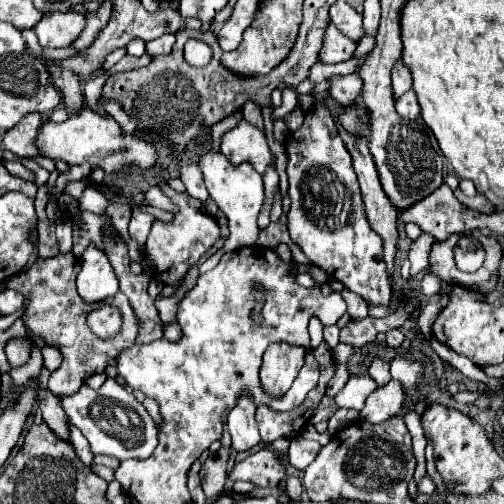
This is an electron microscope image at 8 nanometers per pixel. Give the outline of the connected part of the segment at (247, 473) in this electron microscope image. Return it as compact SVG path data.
M263 448L251 454L247 460L237 462L229 472L229 480L245 480L255 486L269 488L285 480L285 468L273 448Z

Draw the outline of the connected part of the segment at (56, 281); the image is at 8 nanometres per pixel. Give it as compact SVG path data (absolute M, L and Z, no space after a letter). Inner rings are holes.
M67 252L67 254L57 254L53 258L37 258L25 274L10 278L6 283L6 288L19 290L25 296L25 302L27 302L27 308L23 314L25 326L35 336L39 334L41 338L45 338L49 346L57 346L63 354L63 364L49 378L49 390L55 396L75 394L81 388L83 378L103 372L109 360L113 360L121 348L133 346L137 336L137 320L135 320L133 308L129 306L128 298L118 291L112 299L92 304L85 302L83 298L79 298L75 288L77 272L79 272L79 260L71 252ZM107 303L123 312L123 328L115 340L99 340L95 334L89 334L85 326L87 312Z

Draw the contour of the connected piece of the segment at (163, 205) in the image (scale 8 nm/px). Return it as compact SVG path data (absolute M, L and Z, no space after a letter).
M153 186L153 188L149 188L149 190L145 190L143 192L143 198L151 204L151 206L155 206L155 208L159 208L159 210L169 210L169 212L175 212L175 206L173 206L173 202L157 188L157 186Z

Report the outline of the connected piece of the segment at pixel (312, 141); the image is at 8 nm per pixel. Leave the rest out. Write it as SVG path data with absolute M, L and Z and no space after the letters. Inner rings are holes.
M313 106L305 114L303 126L287 136L285 146L289 154L287 176L291 208L287 214L287 230L291 240L313 264L359 294L367 304L389 306L391 284L383 262L381 238L367 224L351 156L329 112Z

